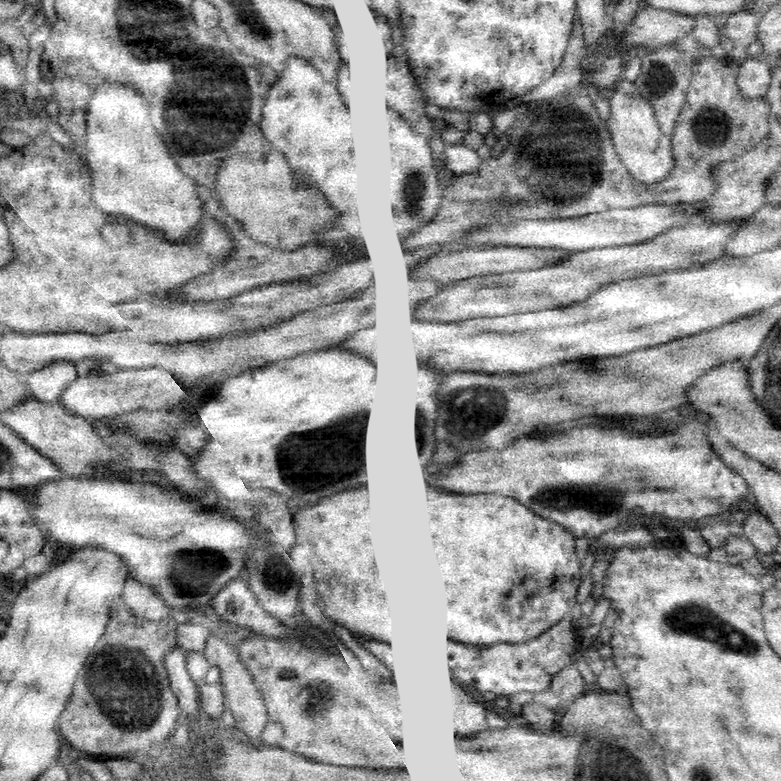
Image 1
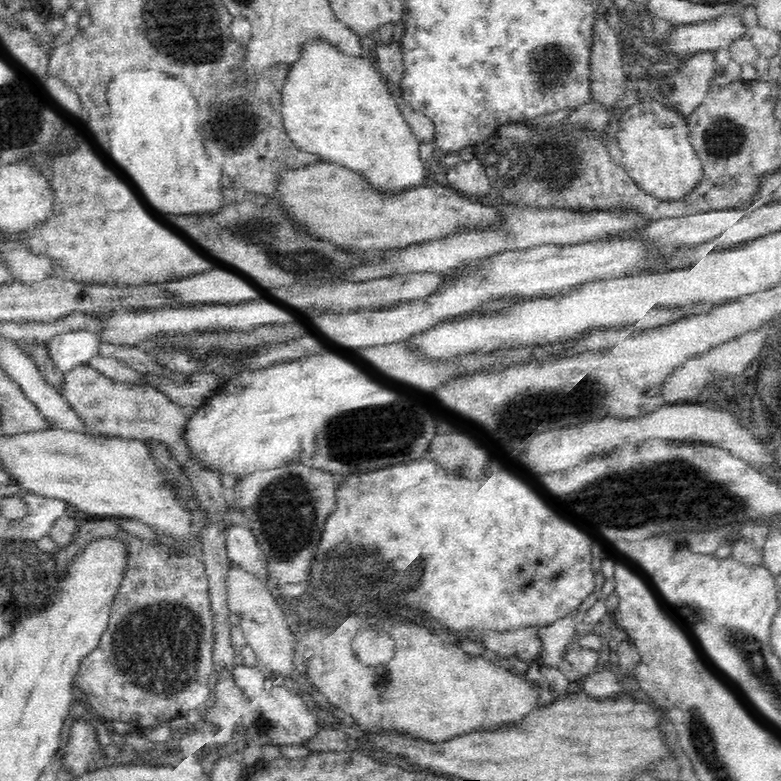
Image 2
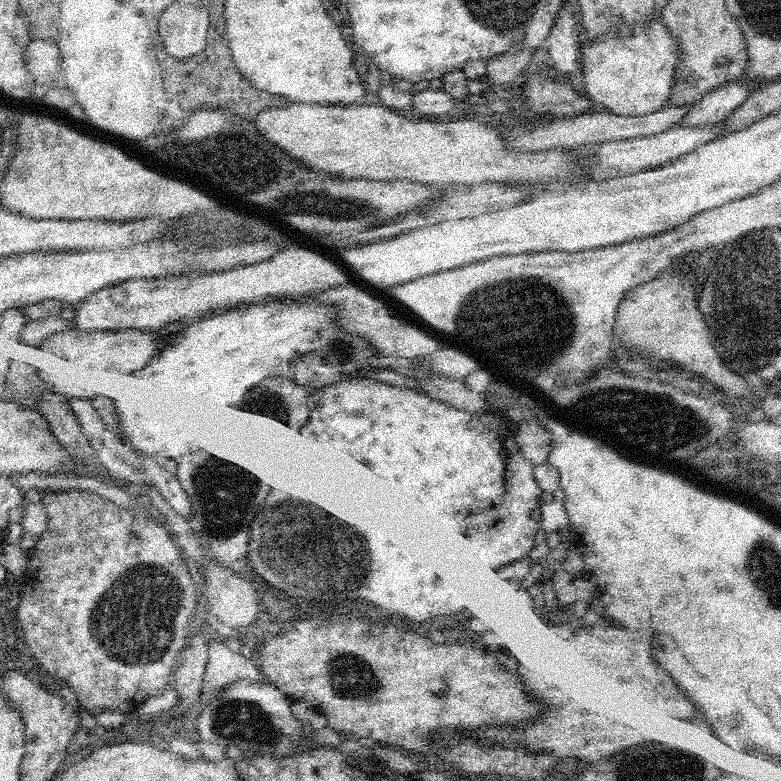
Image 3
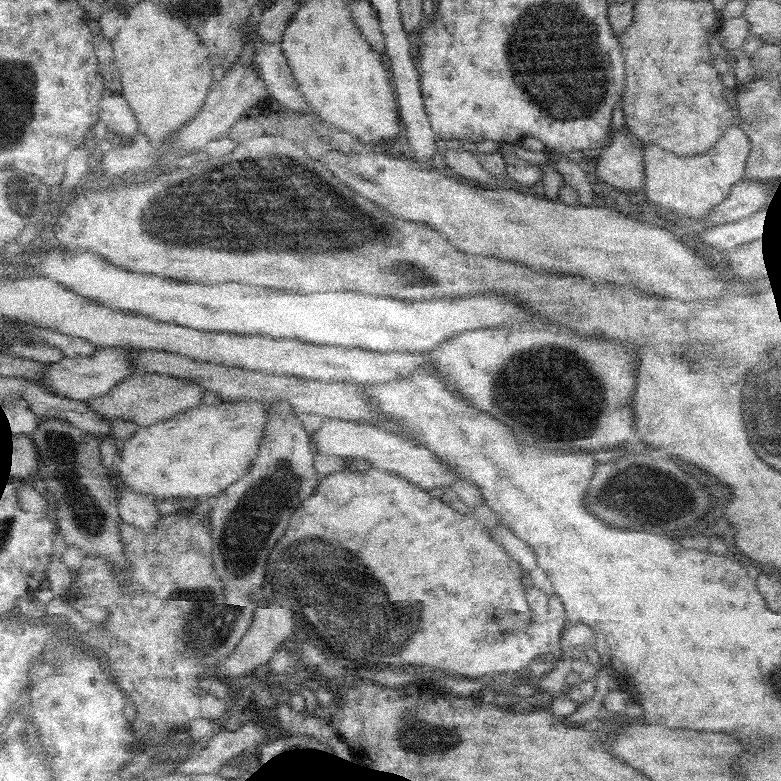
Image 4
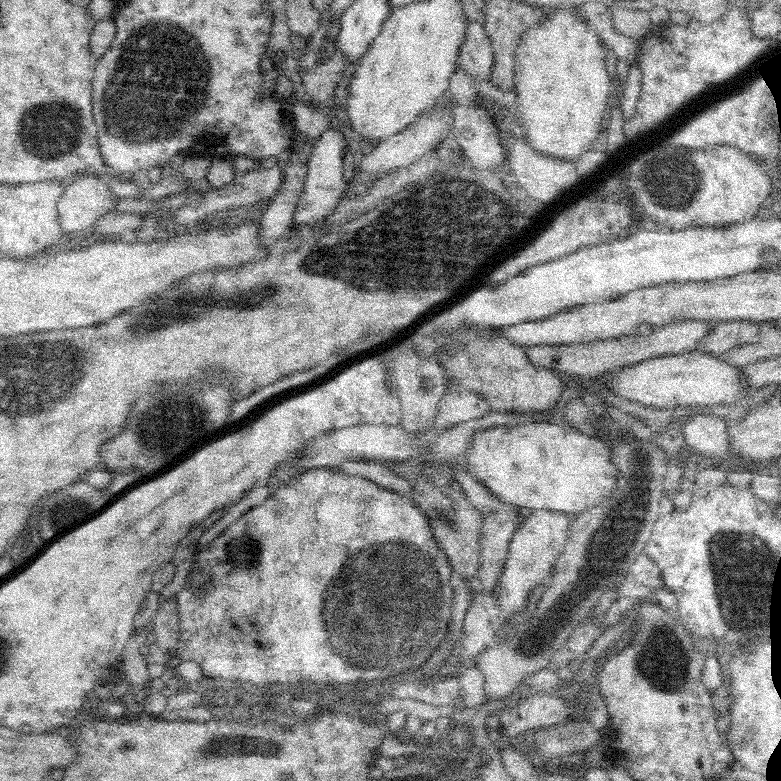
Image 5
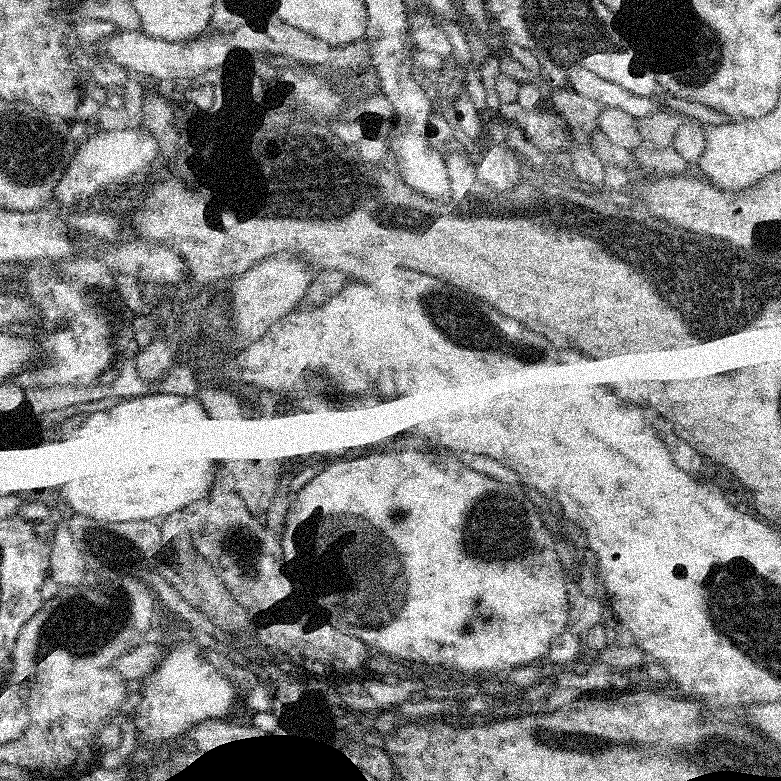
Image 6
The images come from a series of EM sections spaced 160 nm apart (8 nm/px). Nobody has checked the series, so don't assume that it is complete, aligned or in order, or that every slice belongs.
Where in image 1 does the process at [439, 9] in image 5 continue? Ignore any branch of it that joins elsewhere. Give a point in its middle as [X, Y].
[330, 147]

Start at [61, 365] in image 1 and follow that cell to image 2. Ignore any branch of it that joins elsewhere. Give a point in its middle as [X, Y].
[69, 350]

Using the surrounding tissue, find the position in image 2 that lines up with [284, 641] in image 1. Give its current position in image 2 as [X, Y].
[318, 601]

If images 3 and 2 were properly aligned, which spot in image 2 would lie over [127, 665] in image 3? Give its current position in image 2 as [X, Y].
[159, 691]

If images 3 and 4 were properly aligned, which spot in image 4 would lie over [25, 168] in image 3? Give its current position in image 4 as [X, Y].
[53, 227]

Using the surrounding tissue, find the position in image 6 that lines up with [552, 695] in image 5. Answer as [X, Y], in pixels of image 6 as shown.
[194, 651]

